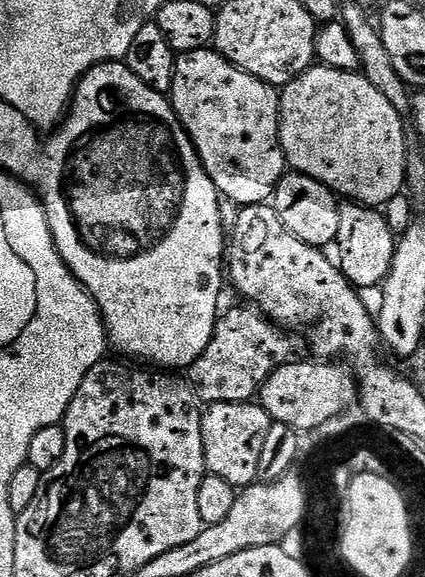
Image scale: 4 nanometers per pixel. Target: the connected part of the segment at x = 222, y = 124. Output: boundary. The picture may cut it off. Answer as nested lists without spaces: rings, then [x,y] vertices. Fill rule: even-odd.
[[[204,49],[185,51],[176,58],[169,98],[175,116],[186,129],[199,160],[203,162],[220,196],[224,200],[232,199],[239,203],[240,208],[252,207],[254,203],[267,203],[285,174],[279,168],[279,162],[284,159],[283,148],[279,146],[280,92],[265,81],[237,69],[218,51]]]

